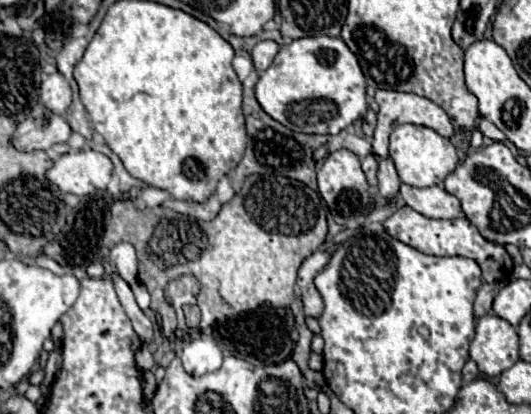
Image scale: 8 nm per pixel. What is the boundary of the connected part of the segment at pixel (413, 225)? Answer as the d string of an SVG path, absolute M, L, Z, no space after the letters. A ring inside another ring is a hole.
M399 206L395 214L391 214L385 220L385 230L401 240L403 244L409 244L413 248L417 248L423 254L433 254L433 256L463 256L463 258L471 258L481 266L483 272L483 280L485 282L497 282L497 280L507 280L513 274L513 260L507 254L507 250L503 246L491 244L487 242L477 228L467 220L467 218L453 218L453 220L431 220L425 218L423 214L415 212L409 206Z

